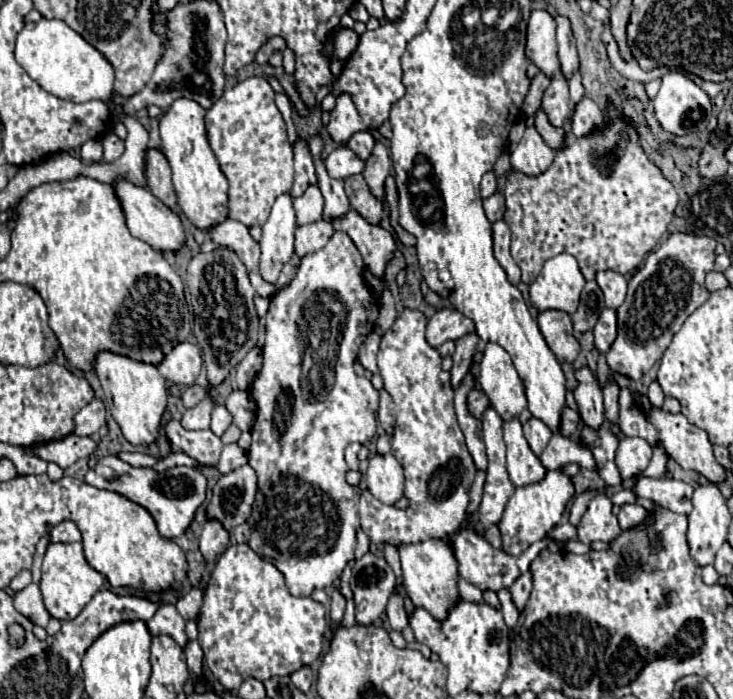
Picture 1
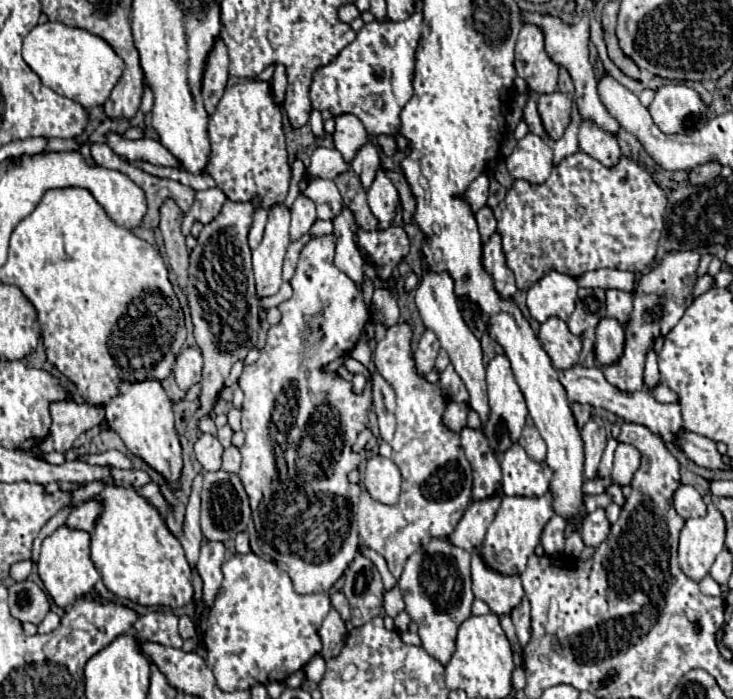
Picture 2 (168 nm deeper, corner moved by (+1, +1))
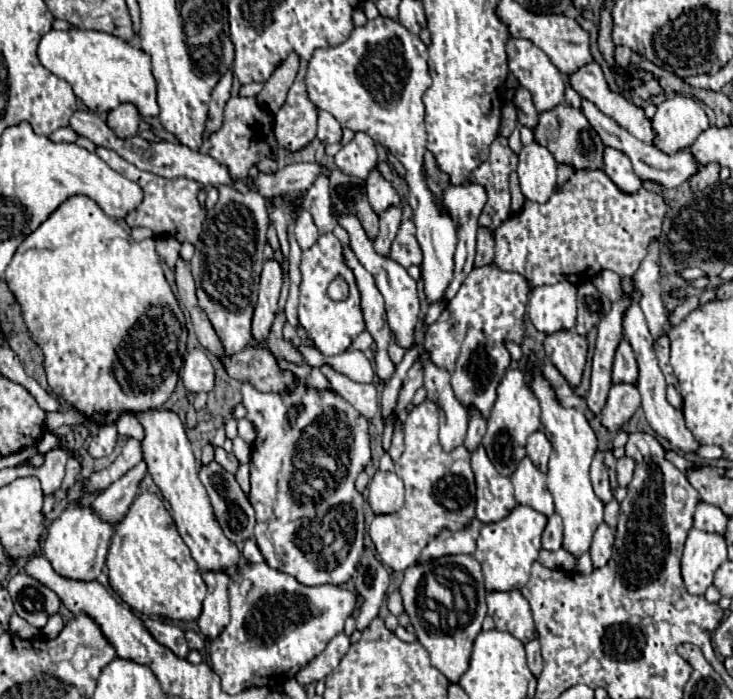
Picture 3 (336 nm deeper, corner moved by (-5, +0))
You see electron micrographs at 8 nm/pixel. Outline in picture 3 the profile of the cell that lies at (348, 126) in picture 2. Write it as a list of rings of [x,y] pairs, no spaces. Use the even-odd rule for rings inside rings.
[[[357,132],[355,138],[335,154],[335,164],[345,174],[367,178],[369,170],[377,164],[375,142],[367,134]]]

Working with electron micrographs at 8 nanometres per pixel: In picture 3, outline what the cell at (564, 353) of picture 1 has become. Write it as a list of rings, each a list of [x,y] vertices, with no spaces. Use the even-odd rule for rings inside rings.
[[[559,330],[545,338],[545,354],[569,380],[569,384],[577,388],[585,368],[587,340],[575,330]]]

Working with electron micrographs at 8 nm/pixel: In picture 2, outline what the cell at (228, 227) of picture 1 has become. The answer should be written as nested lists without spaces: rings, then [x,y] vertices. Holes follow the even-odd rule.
[[[217,187],[207,189],[207,191],[197,191],[191,211],[183,217],[183,233],[185,235],[189,233],[193,221],[201,221],[201,223],[213,221],[213,217],[221,211],[221,205],[225,203],[225,199],[227,199],[225,193]]]

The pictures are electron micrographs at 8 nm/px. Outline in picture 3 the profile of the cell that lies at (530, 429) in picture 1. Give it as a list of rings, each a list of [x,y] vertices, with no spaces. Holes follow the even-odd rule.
[[[537,430],[529,436],[527,440],[527,456],[533,460],[533,464],[541,470],[547,472],[547,462],[549,462],[549,454],[551,454],[551,442],[547,440],[547,436]]]

